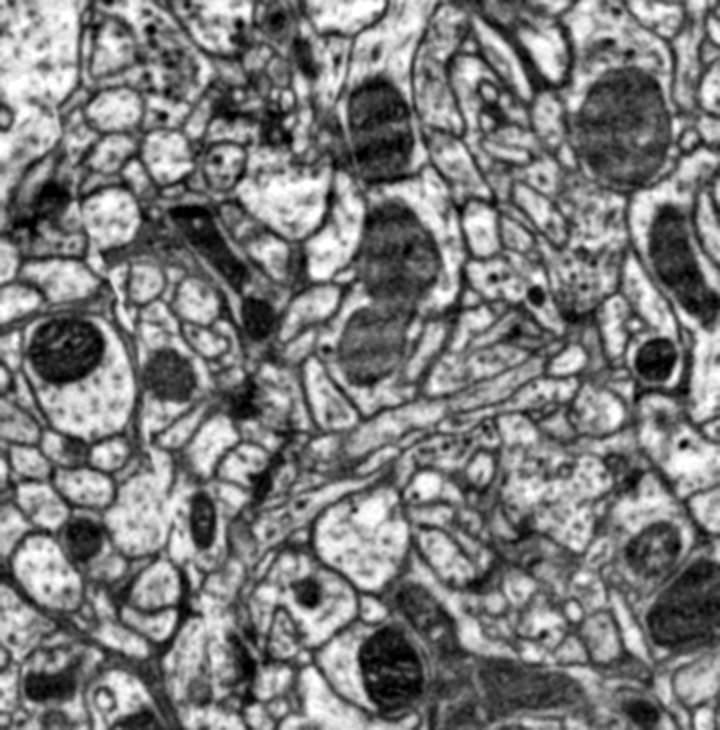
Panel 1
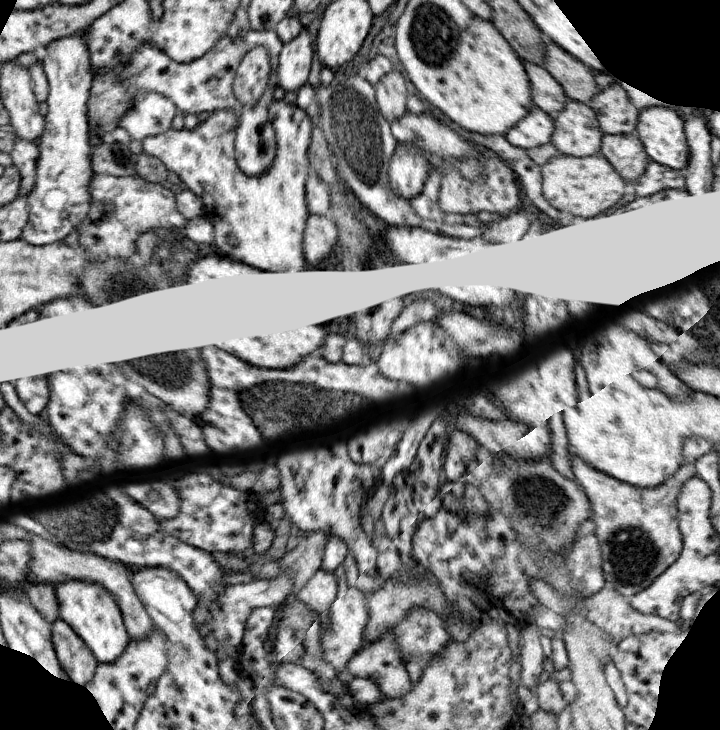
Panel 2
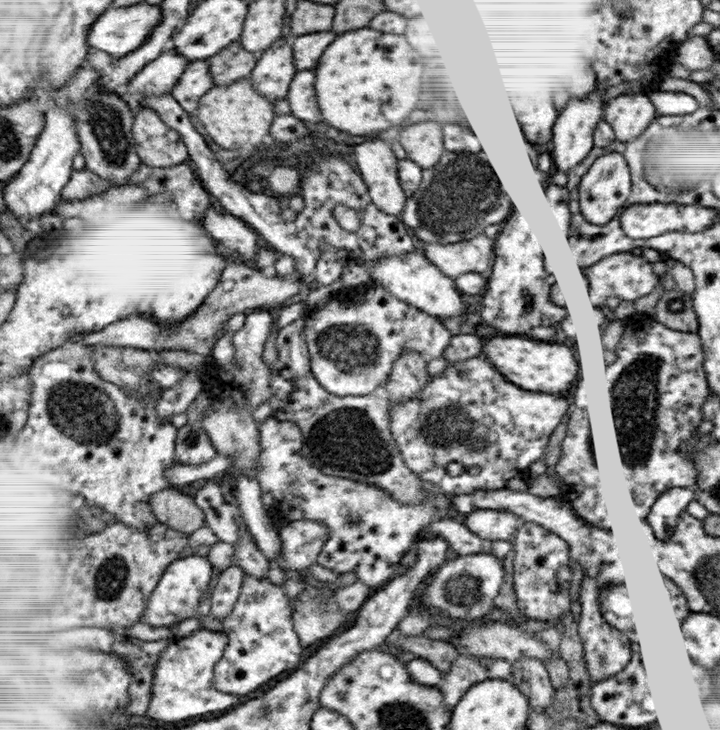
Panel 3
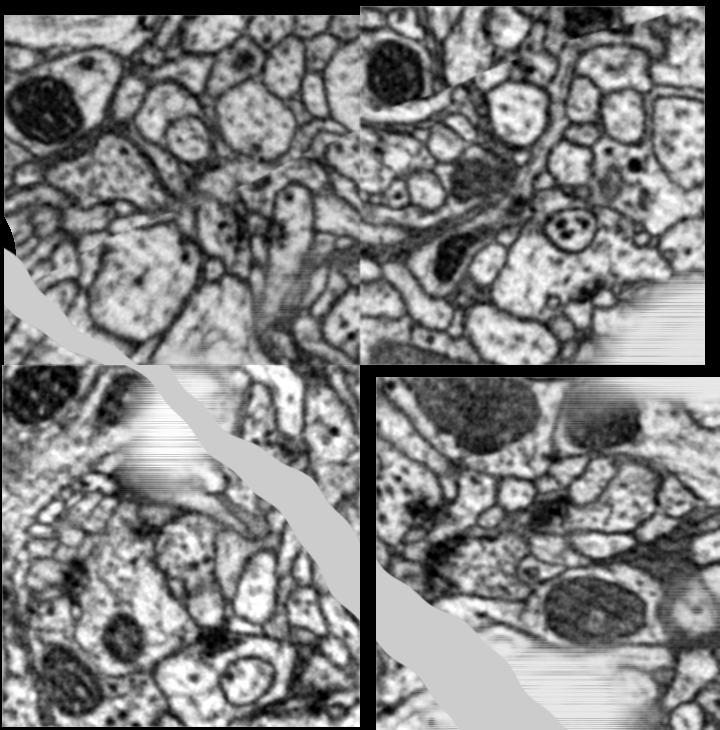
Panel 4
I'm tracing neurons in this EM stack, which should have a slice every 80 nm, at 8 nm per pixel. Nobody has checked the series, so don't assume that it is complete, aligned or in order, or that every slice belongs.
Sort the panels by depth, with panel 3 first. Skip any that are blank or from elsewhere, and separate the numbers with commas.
3, 2, 4, 1

